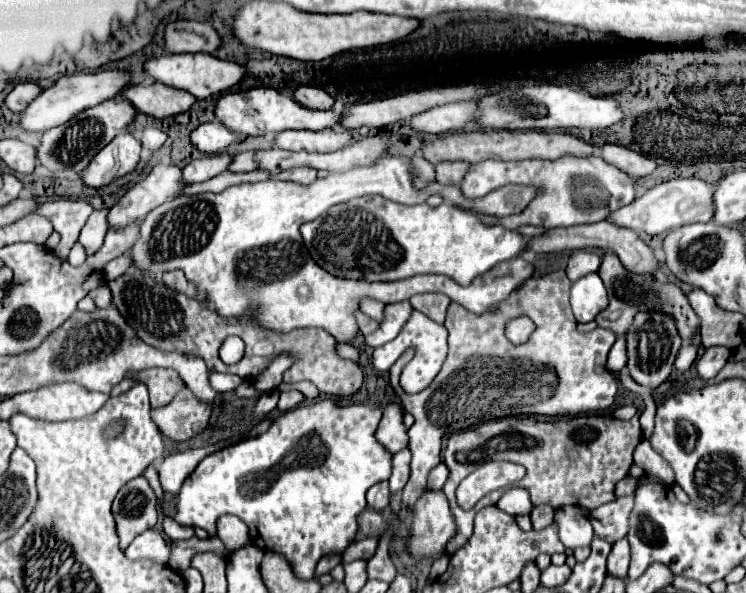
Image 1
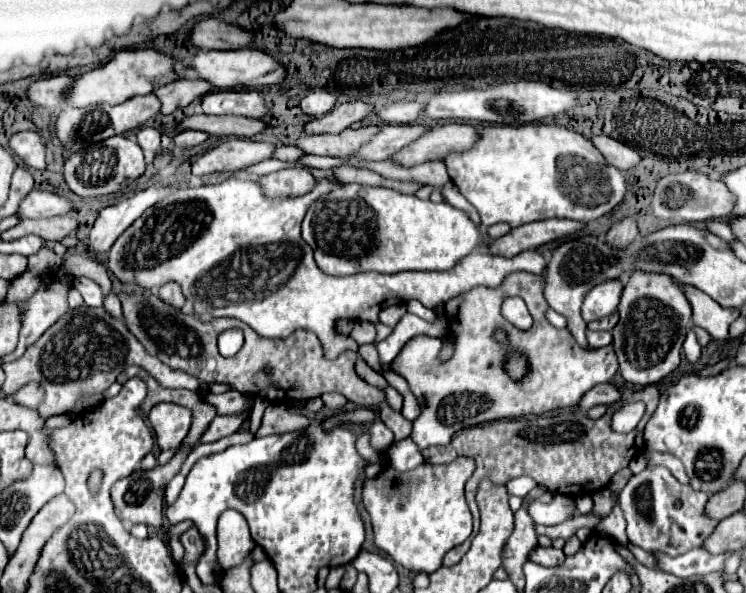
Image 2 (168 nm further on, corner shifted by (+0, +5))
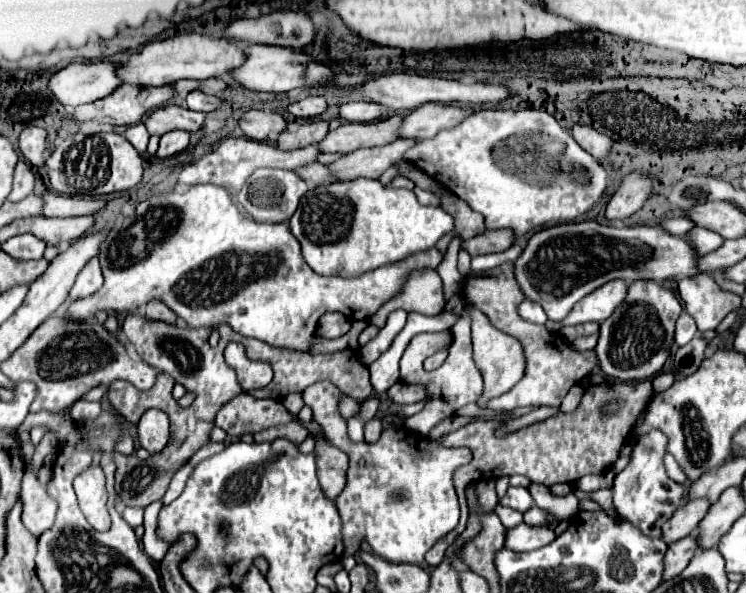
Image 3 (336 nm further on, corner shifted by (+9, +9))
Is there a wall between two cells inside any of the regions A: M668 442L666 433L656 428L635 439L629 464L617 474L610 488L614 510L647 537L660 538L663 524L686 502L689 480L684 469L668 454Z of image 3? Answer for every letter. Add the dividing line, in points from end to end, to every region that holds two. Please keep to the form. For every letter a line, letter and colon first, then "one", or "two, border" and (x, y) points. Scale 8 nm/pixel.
A: two, border (667, 453), (663, 457), (665, 471), (676, 482), (686, 485)

